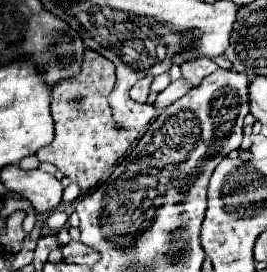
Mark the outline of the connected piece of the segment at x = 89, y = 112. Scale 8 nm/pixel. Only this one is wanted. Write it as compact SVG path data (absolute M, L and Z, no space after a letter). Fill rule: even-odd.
M86 48L80 74L62 80L52 90L52 118L56 124L54 140L36 152L40 162L50 162L64 172L66 178L78 182L82 190L90 190L100 184L100 180L124 158L132 142L138 138L136 130L118 130L108 94L114 90L116 66L102 54ZM80 94L80 108L72 102L72 96Z

